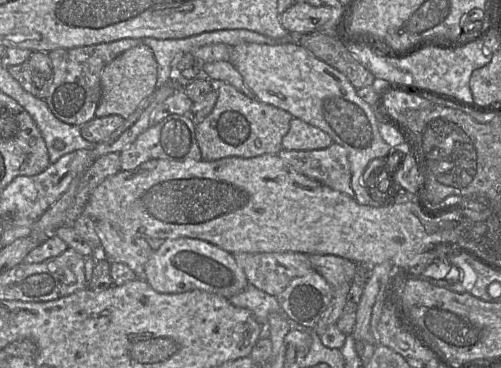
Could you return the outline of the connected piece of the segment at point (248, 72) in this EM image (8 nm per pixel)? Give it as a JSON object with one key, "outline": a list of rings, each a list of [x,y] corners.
{"outline":[[[291,42],[274,45],[241,43],[233,46],[229,62],[241,74],[257,100],[285,110],[293,117],[321,129],[330,135],[333,142],[346,149],[351,169],[351,187],[359,204],[382,206],[388,204],[388,201],[383,200],[398,196],[411,200],[412,194],[397,181],[395,169],[388,171],[387,186],[382,187],[388,188],[387,192],[382,191],[378,195],[366,184],[365,171],[370,162],[374,159],[389,159],[387,156],[391,147],[379,133],[379,115],[375,107],[357,95],[357,89],[343,73],[318,59],[299,43]]]}

